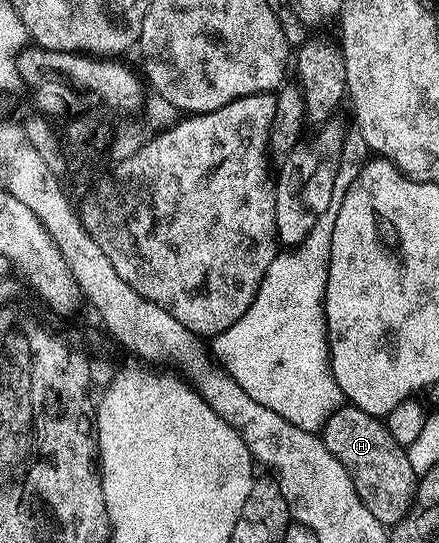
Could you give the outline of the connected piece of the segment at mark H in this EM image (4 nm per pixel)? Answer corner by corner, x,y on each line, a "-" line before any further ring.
342,406
330,414
322,429
322,439
326,450
346,466
354,482
354,490
358,498
362,498
362,506
366,506
380,524
396,524
411,510
416,498
418,475
411,465
409,449
394,442
394,434
390,434
381,417
366,414
361,408

